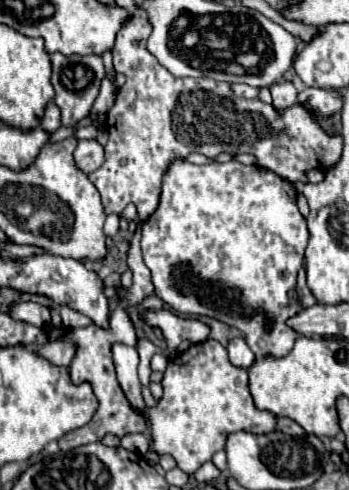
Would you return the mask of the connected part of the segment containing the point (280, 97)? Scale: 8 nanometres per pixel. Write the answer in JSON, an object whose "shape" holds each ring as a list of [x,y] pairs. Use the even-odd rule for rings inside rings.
{"shape":[[[282,81],[282,83],[276,83],[274,87],[270,87],[270,93],[272,93],[272,107],[282,111],[282,109],[288,109],[296,103],[296,87],[290,83],[290,81]]]}

